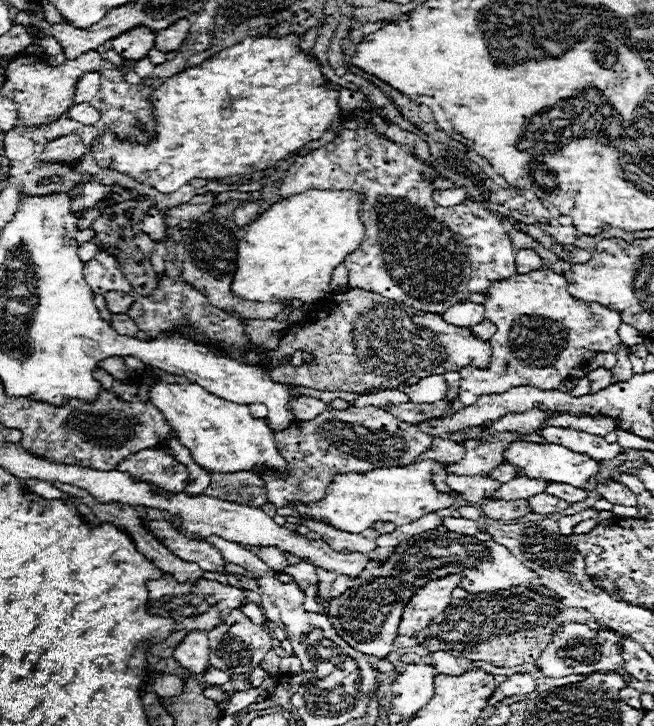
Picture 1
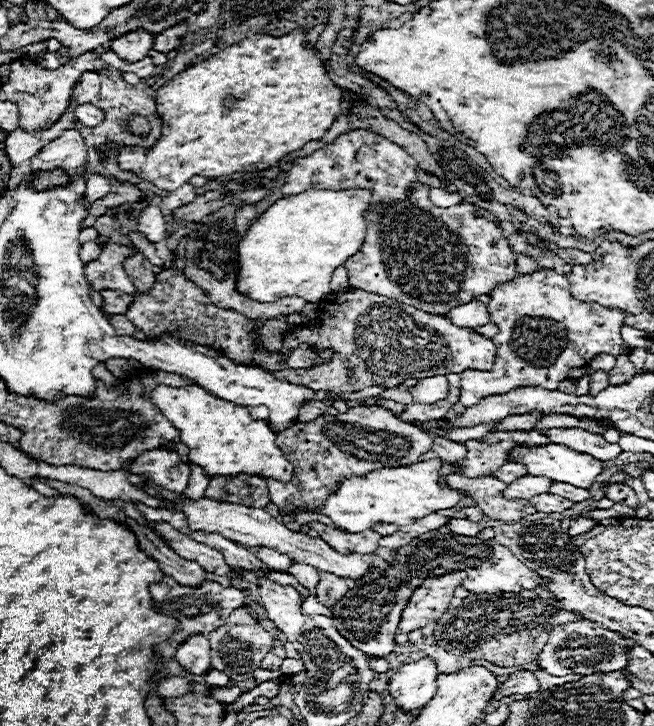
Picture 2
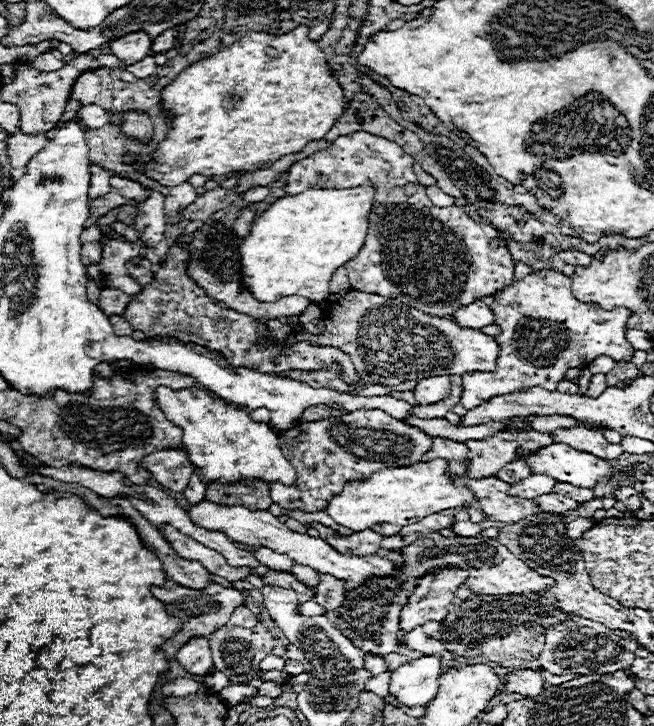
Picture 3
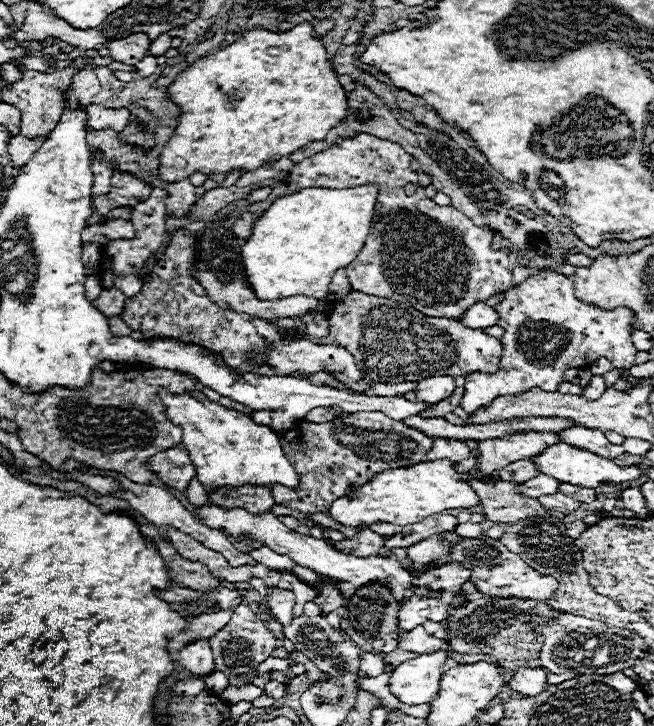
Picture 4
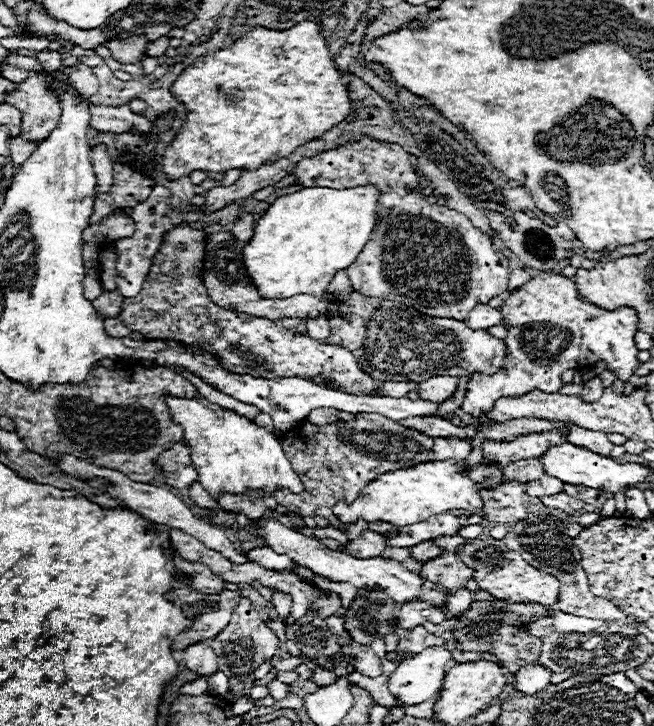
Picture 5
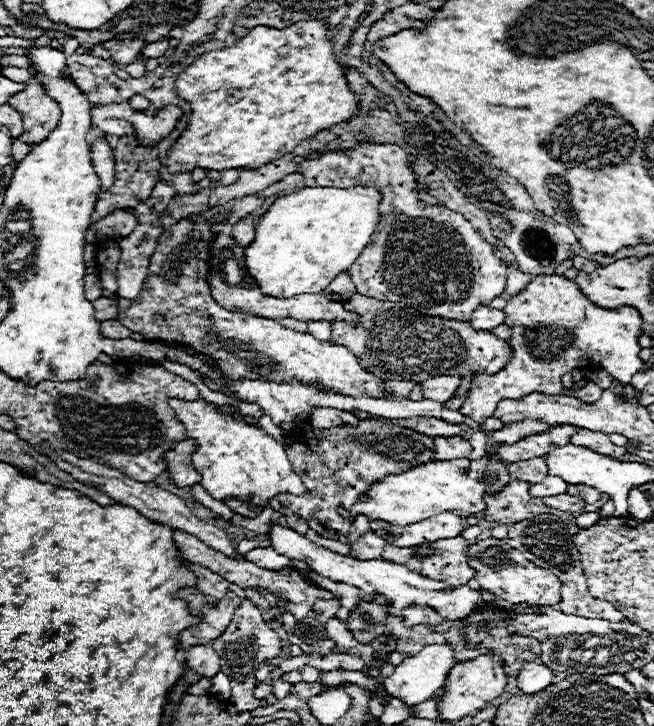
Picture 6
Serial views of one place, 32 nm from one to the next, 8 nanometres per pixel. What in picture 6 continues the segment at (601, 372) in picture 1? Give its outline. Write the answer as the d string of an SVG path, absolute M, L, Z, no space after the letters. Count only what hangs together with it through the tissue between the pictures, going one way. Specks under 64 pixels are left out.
M588 382L584 388L580 388L578 392L574 392L574 396L586 404L596 402L602 396L602 388L598 388L594 382Z

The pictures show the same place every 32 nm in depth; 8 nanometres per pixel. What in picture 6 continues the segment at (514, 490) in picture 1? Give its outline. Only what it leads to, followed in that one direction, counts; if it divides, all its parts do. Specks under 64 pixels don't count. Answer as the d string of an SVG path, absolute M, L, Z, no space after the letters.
M546 476L540 484L532 484L530 492L534 492L534 496L538 498L546 498L546 496L556 496L556 494L566 494L568 486L562 478L558 476Z

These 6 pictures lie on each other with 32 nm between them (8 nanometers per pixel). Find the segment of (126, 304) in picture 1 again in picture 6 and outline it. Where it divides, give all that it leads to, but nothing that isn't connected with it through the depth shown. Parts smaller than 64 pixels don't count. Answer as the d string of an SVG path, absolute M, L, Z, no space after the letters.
M98 298L94 300L94 308L96 308L96 318L102 320L112 320L116 316L116 302L110 298Z

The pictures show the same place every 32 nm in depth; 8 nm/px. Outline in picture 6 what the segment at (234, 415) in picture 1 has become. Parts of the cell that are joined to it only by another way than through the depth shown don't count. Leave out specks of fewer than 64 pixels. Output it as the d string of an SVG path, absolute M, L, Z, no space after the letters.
M170 400L170 406L178 410L178 418L186 424L188 438L200 442L200 448L192 456L192 460L194 468L198 466L198 472L202 472L200 484L212 498L238 498L242 502L248 502L252 508L266 508L268 502L278 494L306 494L300 476L292 470L284 446L270 438L264 430L232 420L230 416L222 416L212 404L206 404L204 400Z

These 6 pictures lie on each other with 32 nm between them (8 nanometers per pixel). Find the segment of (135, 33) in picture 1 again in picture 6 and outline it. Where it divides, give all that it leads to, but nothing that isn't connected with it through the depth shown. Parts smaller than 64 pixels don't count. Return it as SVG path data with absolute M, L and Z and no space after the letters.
M136 38L136 40L106 40L102 46L108 50L110 58L116 64L132 64L132 62L138 62L142 44L146 42Z

